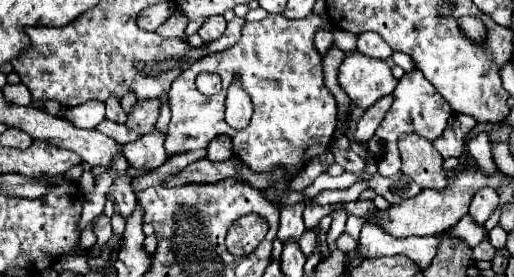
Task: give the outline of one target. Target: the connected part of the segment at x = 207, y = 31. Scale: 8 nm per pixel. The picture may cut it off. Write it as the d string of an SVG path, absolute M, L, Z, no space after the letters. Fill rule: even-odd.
M208 16L204 20L204 24L200 26L198 34L204 42L210 42L210 40L216 40L218 36L222 36L222 32L226 30L226 20L224 16Z

